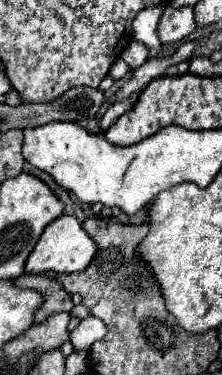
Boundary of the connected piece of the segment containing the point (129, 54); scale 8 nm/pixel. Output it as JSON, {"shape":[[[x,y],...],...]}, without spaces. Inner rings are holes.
{"shape":[[[131,41],[129,45],[127,45],[127,49],[119,55],[123,61],[127,61],[129,63],[129,67],[135,71],[137,67],[141,67],[147,59],[149,59],[149,49],[143,45],[143,43],[139,43],[139,41]]]}

